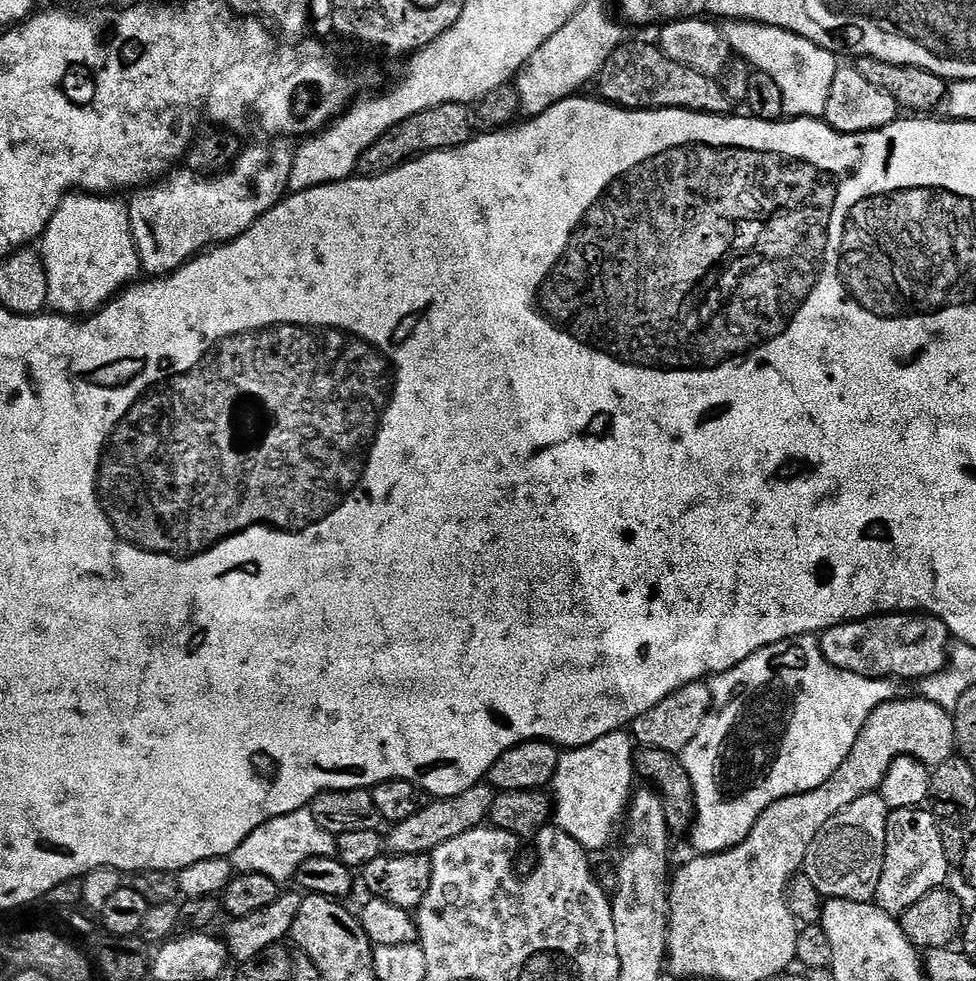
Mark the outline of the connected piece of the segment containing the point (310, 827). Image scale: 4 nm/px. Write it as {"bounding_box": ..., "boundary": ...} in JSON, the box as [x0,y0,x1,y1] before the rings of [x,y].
{"bounding_box":[232,808,336,884],"boundary":[[[299,808],[290,814],[280,815],[258,826],[237,850],[232,852],[232,867],[237,873],[263,874],[286,884],[295,877],[302,864],[310,857],[330,857],[336,855],[336,837],[322,830],[315,821],[311,809]]]}

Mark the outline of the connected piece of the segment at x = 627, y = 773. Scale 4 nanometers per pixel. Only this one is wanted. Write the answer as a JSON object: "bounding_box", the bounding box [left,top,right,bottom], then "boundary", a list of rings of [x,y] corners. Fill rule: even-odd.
{"bounding_box":[550,731,634,854],"boundary":[[[627,731],[611,732],[598,742],[561,751],[558,770],[550,785],[554,824],[590,854],[600,852],[612,840],[616,823],[623,821],[634,792],[632,757],[634,741]]]}

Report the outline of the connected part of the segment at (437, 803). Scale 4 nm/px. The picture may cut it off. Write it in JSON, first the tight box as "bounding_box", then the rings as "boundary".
{"bounding_box":[387,782,496,856],"boundary":[[[481,782],[470,790],[462,790],[462,794],[457,796],[429,799],[424,807],[418,810],[418,814],[414,814],[414,818],[406,818],[406,822],[398,822],[387,829],[387,851],[393,856],[430,854],[435,848],[442,846],[442,842],[450,842],[450,838],[458,838],[481,827],[488,820],[495,797],[496,792],[487,783]]]}

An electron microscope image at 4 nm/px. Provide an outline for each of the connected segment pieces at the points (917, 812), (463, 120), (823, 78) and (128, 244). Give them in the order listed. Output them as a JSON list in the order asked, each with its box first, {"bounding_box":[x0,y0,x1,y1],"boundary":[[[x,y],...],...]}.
[{"bounding_box":[874,806,950,918],"boundary":[[[924,806],[889,811],[882,878],[874,901],[886,914],[899,918],[914,902],[930,894],[930,890],[949,883],[950,866],[946,862],[946,850],[942,850],[940,825],[936,813]]]},{"bounding_box":[358,104,474,178],"boundary":[[[443,104],[422,114],[414,114],[414,118],[406,118],[406,122],[382,134],[382,138],[378,138],[378,142],[374,142],[374,146],[370,146],[366,154],[362,154],[358,165],[359,175],[364,178],[381,176],[427,152],[448,152],[451,148],[468,144],[474,138],[472,124],[474,125],[474,116],[466,104]]]},{"bounding_box":[723,20,838,118],"boundary":[[[729,20],[723,25],[729,48],[741,61],[754,66],[755,71],[770,74],[782,90],[784,114],[788,118],[820,118],[830,102],[830,86],[838,67],[837,53],[826,50],[810,38],[802,38],[790,30],[771,28],[749,20]]]},{"bounding_box":[38,193,141,318],"boundary":[[[68,193],[47,224],[38,251],[46,266],[48,308],[53,313],[73,318],[87,318],[115,300],[141,275],[140,255],[134,242],[127,203],[116,198],[95,193]]]}]

